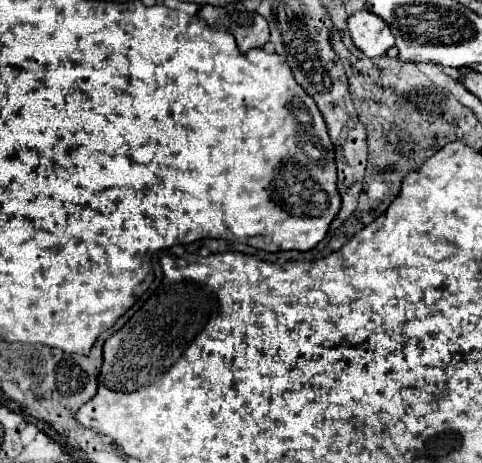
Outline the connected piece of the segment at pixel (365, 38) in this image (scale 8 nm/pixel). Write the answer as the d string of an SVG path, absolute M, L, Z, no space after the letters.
M369 9L355 11L349 17L347 25L349 25L353 43L367 57L385 55L387 49L391 49L395 45L395 35L391 33L391 27L379 15L373 15Z

